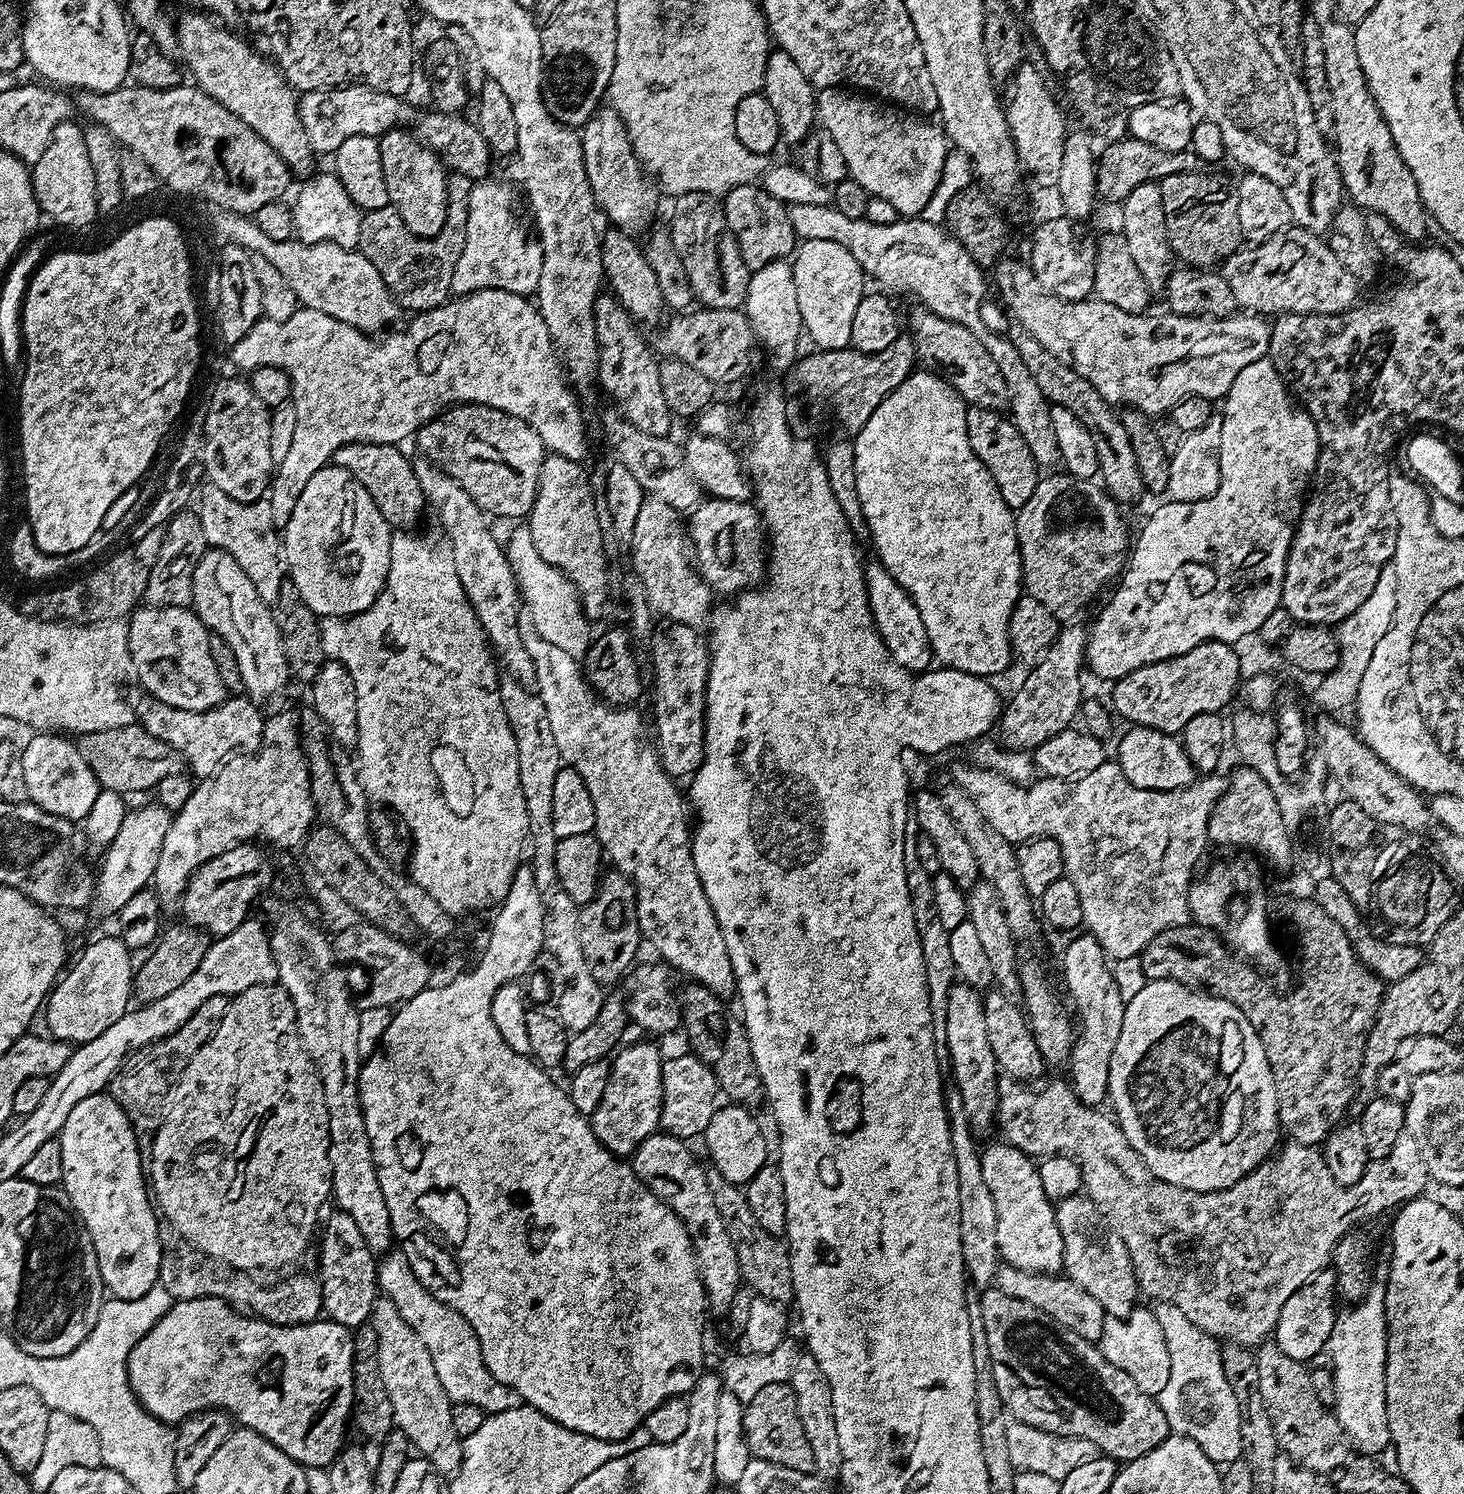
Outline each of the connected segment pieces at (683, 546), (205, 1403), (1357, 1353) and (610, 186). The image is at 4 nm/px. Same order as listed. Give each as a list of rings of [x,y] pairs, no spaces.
[[[645,495],[642,508],[638,510],[638,519],[634,521],[630,543],[632,568],[640,579],[638,588],[653,613],[664,620],[699,629],[709,619],[714,607],[714,593],[700,577],[694,563],[690,537],[681,513],[660,498]]]
[[[213,1296],[206,1298],[194,1298],[193,1300],[177,1300],[173,1303],[170,1310],[166,1310],[166,1314],[162,1314],[162,1318],[158,1318],[158,1322],[154,1322],[154,1326],[138,1343],[132,1347],[128,1355],[128,1385],[132,1388],[132,1394],[140,1405],[147,1410],[151,1416],[156,1420],[162,1421],[169,1426],[179,1426],[187,1416],[192,1416],[196,1412],[206,1412],[209,1410],[223,1410],[228,1413],[229,1417],[237,1425],[251,1428],[252,1431],[257,1432],[258,1435],[264,1436],[274,1446],[278,1446],[283,1450],[290,1459],[295,1460],[297,1464],[303,1466],[305,1469],[313,1470],[312,1468],[320,1468],[320,1470],[327,1469],[328,1465],[332,1463],[332,1459],[339,1454],[340,1449],[345,1447],[346,1440],[344,1440],[344,1431],[350,1428],[350,1417],[352,1415],[352,1337],[353,1333],[346,1326],[342,1326],[338,1322],[329,1320],[327,1318],[319,1318],[320,1320],[312,1320],[309,1324],[271,1324],[271,1319],[268,1318],[253,1318],[251,1315],[245,1314],[243,1311],[237,1310],[228,1304],[225,1300],[219,1300]]]
[[[1369,1287],[1364,1297],[1351,1305],[1349,1312],[1341,1311],[1335,1317],[1332,1332],[1326,1337],[1326,1356],[1332,1359],[1330,1369],[1335,1388],[1334,1415],[1340,1429],[1361,1457],[1376,1458],[1379,1452],[1389,1451],[1392,1435],[1386,1414],[1386,1358],[1388,1357],[1388,1323],[1384,1317],[1384,1288]]]
[[[608,106],[597,108],[594,115],[582,126],[580,141],[582,142],[582,154],[584,155],[584,165],[586,166],[586,178],[590,182],[590,190],[596,199],[597,209],[603,215],[605,212],[608,215],[609,222],[612,223],[609,225],[615,226],[619,231],[627,234],[647,233],[650,225],[655,221],[652,219],[656,216],[658,188],[636,160],[632,145],[628,142],[628,132],[622,127],[618,114]]]

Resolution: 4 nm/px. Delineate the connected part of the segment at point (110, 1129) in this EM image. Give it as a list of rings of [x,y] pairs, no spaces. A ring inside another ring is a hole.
[[[99,1094],[78,1102],[74,1110],[68,1112],[65,1125],[58,1135],[64,1175],[63,1195],[90,1241],[90,1252],[100,1272],[101,1285],[107,1291],[109,1288],[112,1291],[109,1293],[117,1300],[142,1298],[146,1290],[157,1287],[160,1278],[160,1228],[156,1225],[157,1213],[150,1199],[142,1156],[140,1160],[140,1144],[136,1141],[136,1132],[132,1128],[135,1128],[133,1121],[128,1119],[128,1113],[124,1108],[118,1106],[118,1102],[114,1102],[112,1096]]]

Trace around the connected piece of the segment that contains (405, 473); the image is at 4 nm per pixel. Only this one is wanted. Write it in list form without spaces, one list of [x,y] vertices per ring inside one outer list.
[[[347,444],[332,455],[331,463],[342,470],[348,470],[353,478],[366,486],[366,494],[374,498],[378,514],[386,518],[393,530],[412,530],[419,522],[420,515],[426,512],[426,501],[413,461],[407,460],[394,444]]]

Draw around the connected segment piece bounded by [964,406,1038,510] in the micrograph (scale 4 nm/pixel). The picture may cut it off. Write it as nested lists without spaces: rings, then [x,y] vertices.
[[[969,407],[964,414],[964,426],[970,450],[986,466],[992,481],[996,483],[998,494],[1007,508],[1018,510],[1030,502],[1038,479],[1038,463],[1033,459],[1019,431],[1007,415],[999,416],[999,411],[990,408]]]

